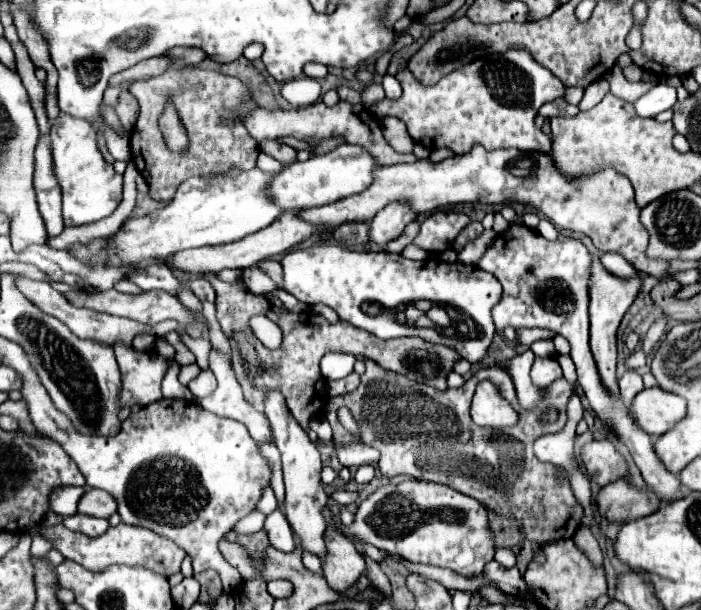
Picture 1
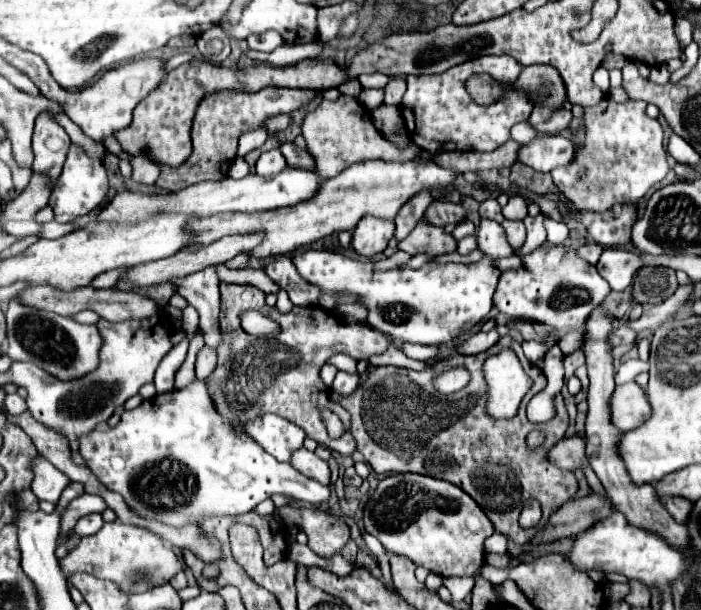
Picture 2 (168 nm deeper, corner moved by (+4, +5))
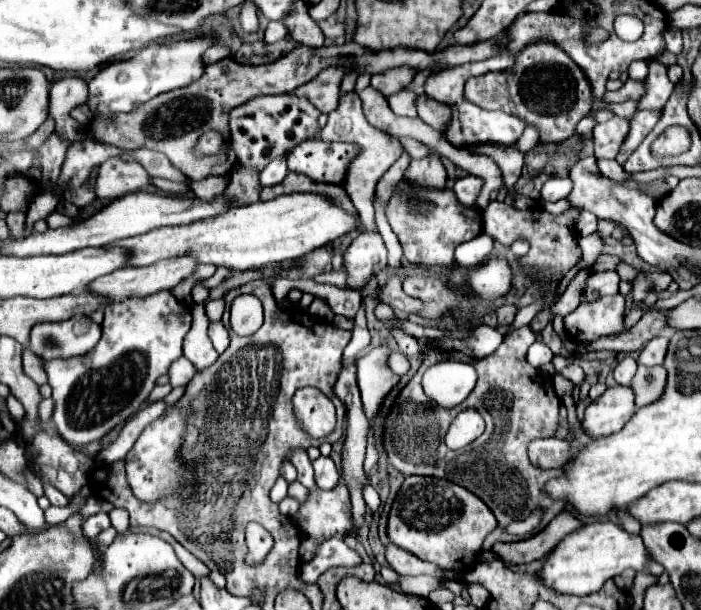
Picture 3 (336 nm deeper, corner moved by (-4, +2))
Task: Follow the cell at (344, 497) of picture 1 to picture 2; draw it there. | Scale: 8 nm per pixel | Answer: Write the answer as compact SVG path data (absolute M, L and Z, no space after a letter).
M198 379L180 391L156 395L142 401L132 411L124 411L120 423L112 429L100 425L88 435L82 435L78 439L78 453L98 481L110 491L120 493L136 515L172 527L200 525L206 517L244 515L274 493L304 499L316 505L328 503L332 497L330 487L300 475L290 463L276 461L246 433L226 425L216 407L210 403L204 381Z

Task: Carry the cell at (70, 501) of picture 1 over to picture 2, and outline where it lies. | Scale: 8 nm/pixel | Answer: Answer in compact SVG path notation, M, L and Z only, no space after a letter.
M40 459L40 463L36 463L36 479L32 481L32 493L40 501L56 503L68 485L70 479L52 463L48 463L46 459Z

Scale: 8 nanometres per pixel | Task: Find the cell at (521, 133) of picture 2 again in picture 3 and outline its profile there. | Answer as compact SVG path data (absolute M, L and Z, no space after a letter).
M476 146L478 154L488 154L502 170L502 178L504 178L504 184L508 188L512 188L516 184L516 180L520 178L520 170L522 170L522 164L524 164L524 154L520 154L518 150L514 148L508 148L508 150L498 150L498 148L492 148L492 146Z

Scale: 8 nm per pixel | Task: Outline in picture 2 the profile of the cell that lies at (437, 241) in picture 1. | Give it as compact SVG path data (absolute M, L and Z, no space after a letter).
M432 201L424 213L424 221L434 227L446 227L456 225L466 219L466 209L460 203L452 201Z

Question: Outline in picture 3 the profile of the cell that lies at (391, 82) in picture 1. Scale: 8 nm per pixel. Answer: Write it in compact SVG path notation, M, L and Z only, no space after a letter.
M408 88L388 96L388 104L390 108L398 114L398 116L408 116L408 118L414 118L416 116L416 106L414 106L414 100L416 100L416 94Z

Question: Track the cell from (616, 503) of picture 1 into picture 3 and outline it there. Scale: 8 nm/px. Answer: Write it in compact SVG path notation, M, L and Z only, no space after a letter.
M560 512L542 532L520 542L496 542L492 546L492 552L504 564L528 564L544 558L564 536L568 536L576 528L580 528L580 522L568 512Z

